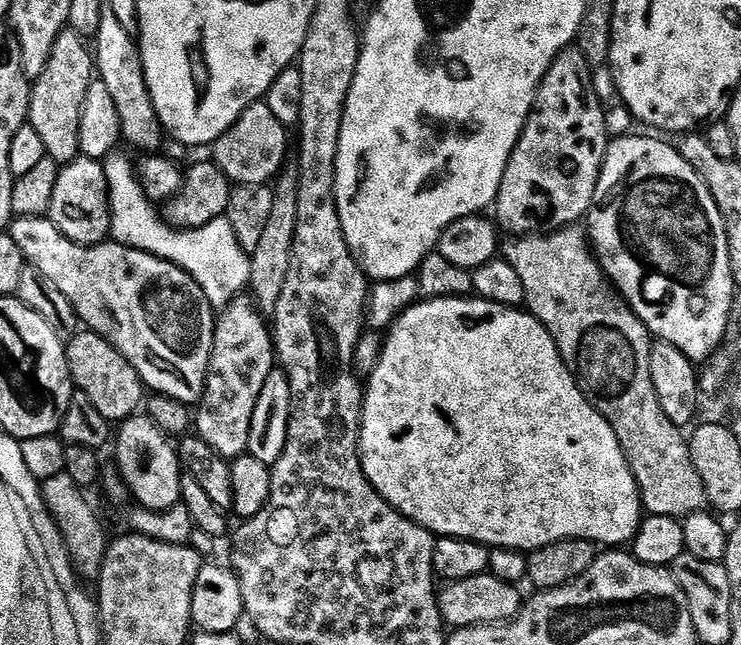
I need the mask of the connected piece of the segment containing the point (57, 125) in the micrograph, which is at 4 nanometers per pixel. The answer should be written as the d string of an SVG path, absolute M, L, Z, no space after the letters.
M73 30L58 34L54 50L50 50L50 62L46 70L31 85L32 97L28 107L28 124L42 137L46 154L56 166L69 164L80 155L78 126L82 122L82 102L86 102L86 90L90 90L94 79L94 52L84 45L84 40Z

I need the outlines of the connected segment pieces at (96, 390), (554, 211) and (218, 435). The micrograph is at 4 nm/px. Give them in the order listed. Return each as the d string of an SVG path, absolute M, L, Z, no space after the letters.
M80 330L67 341L66 347L73 385L94 402L102 418L109 422L123 422L141 411L146 400L144 384L134 366L130 366L127 358L109 340L103 340L97 332Z
M569 47L556 57L548 73L544 75L540 88L534 92L532 112L524 123L524 133L512 151L512 157L504 171L502 186L496 195L495 219L505 233L516 232L512 234L522 237L576 226L585 219L591 208L610 143L606 104L600 101L600 96L592 85L592 72L593 65L580 53L579 47Z
M244 294L237 296L216 317L208 381L194 416L195 431L218 455L237 458L247 453L258 394L262 394L262 386L266 386L266 378L277 364L274 337L265 313L256 307L254 299Z

